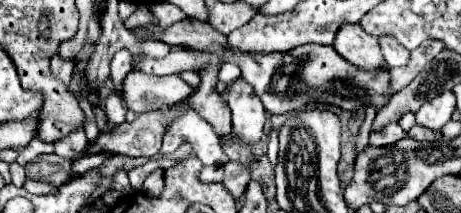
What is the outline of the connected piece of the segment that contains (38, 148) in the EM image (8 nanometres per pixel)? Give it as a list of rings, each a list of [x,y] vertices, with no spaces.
[[[33,139],[22,151],[18,152],[17,162],[25,167],[29,162],[35,160],[41,154],[54,152],[52,143],[42,142],[40,139]]]

